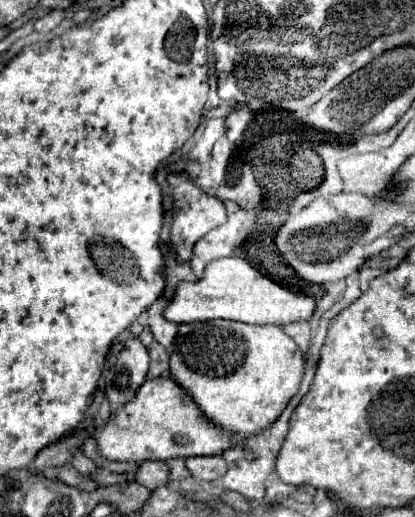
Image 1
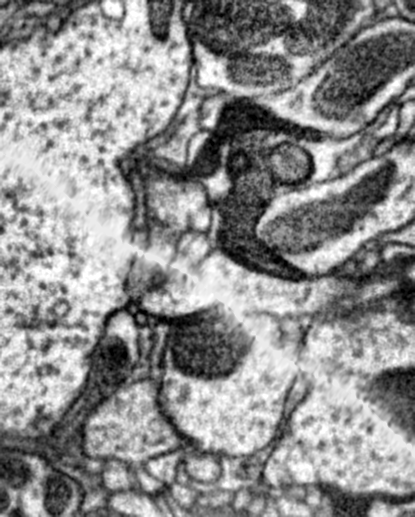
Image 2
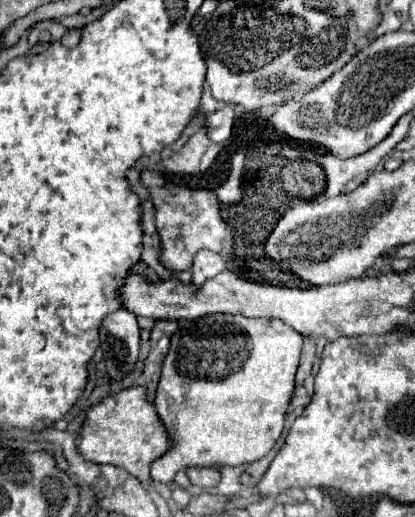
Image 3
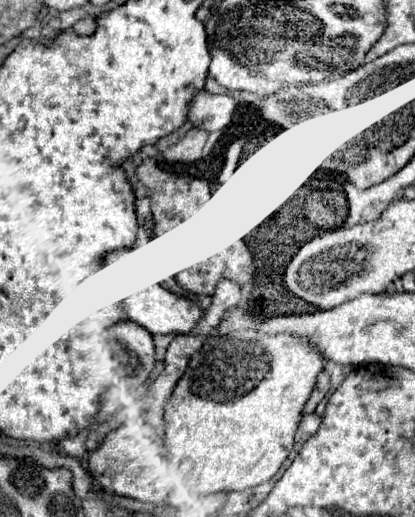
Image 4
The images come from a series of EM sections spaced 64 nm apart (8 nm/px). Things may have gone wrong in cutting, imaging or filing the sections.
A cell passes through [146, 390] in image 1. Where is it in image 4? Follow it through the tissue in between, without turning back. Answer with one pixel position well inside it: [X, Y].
[136, 463]

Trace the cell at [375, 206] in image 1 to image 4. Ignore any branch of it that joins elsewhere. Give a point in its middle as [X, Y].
[331, 269]

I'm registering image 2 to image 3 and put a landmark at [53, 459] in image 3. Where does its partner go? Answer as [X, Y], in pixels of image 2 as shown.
[51, 456]

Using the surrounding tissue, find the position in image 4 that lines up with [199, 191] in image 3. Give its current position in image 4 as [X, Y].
[200, 180]

